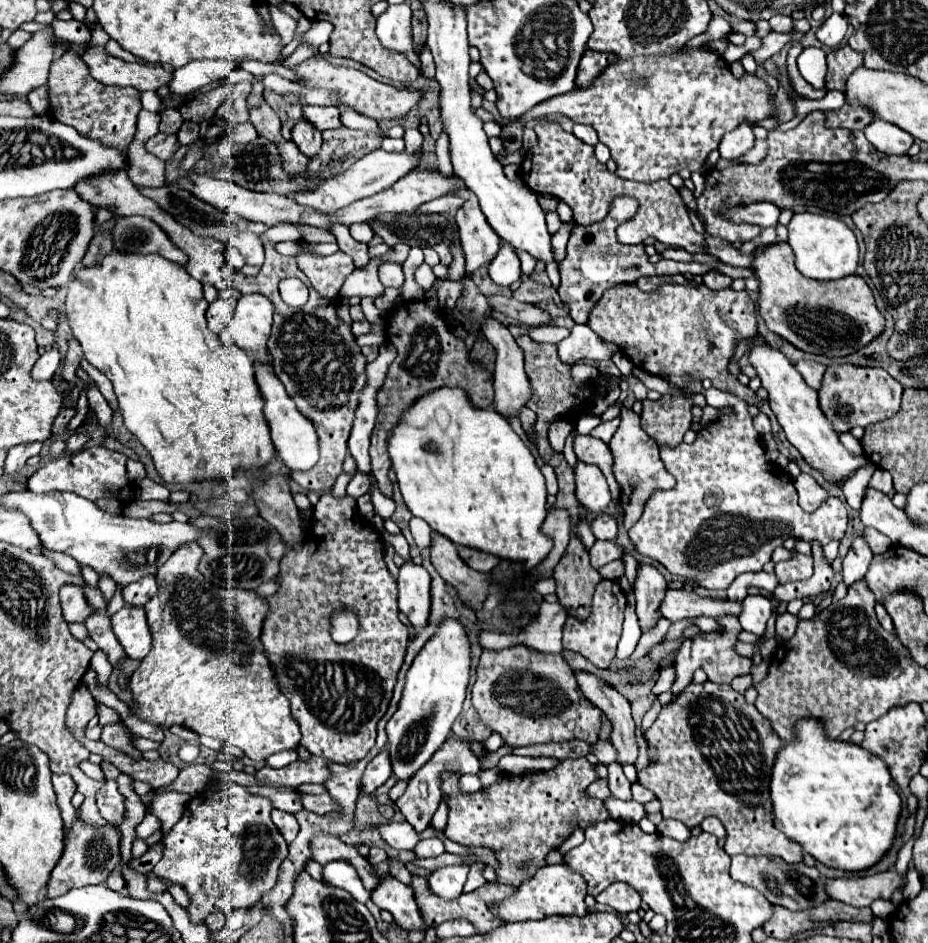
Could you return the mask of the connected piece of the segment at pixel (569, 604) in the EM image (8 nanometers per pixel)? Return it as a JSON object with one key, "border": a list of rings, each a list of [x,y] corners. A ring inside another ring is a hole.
{"border":[[[574,532],[552,576],[558,586],[558,602],[568,610],[568,616],[586,620],[586,616],[590,616],[590,600],[594,588],[602,580],[602,576],[590,566],[588,552],[584,550],[582,542],[574,536]]]}

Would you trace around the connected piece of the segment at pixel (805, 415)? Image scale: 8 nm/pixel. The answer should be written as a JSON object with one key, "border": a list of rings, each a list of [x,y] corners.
{"border":[[[752,338],[750,346],[750,364],[756,368],[756,374],[762,378],[762,386],[768,390],[770,408],[778,418],[778,424],[782,426],[788,442],[802,454],[802,458],[818,470],[826,482],[830,484],[844,484],[852,474],[856,474],[862,466],[868,464],[866,456],[848,452],[840,440],[838,432],[834,432],[830,420],[826,420],[824,412],[818,406],[818,392],[812,390],[802,376],[796,372],[796,366],[790,364],[790,360],[776,348],[768,344],[760,344],[756,338]]]}

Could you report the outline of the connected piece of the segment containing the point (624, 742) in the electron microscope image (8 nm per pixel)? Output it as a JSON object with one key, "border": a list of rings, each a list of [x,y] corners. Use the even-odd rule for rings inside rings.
{"border":[[[574,672],[578,678],[578,686],[588,700],[592,700],[612,722],[612,744],[618,752],[620,762],[636,762],[638,758],[638,744],[634,734],[634,720],[630,716],[628,700],[618,694],[616,688],[608,686],[594,674],[588,672]]]}

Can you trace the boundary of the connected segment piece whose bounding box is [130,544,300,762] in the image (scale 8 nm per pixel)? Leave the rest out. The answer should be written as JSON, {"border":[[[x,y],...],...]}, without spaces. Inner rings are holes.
{"border":[[[186,544],[156,572],[158,594],[144,606],[152,632],[152,650],[130,678],[130,688],[138,702],[132,712],[144,722],[166,728],[180,724],[196,734],[232,742],[254,762],[264,762],[270,754],[282,750],[296,750],[300,740],[298,722],[290,716],[290,704],[280,692],[268,658],[262,652],[260,630],[268,612],[264,598],[248,590],[222,590],[212,586],[198,572],[200,558],[202,548],[198,548],[198,544]]]}

